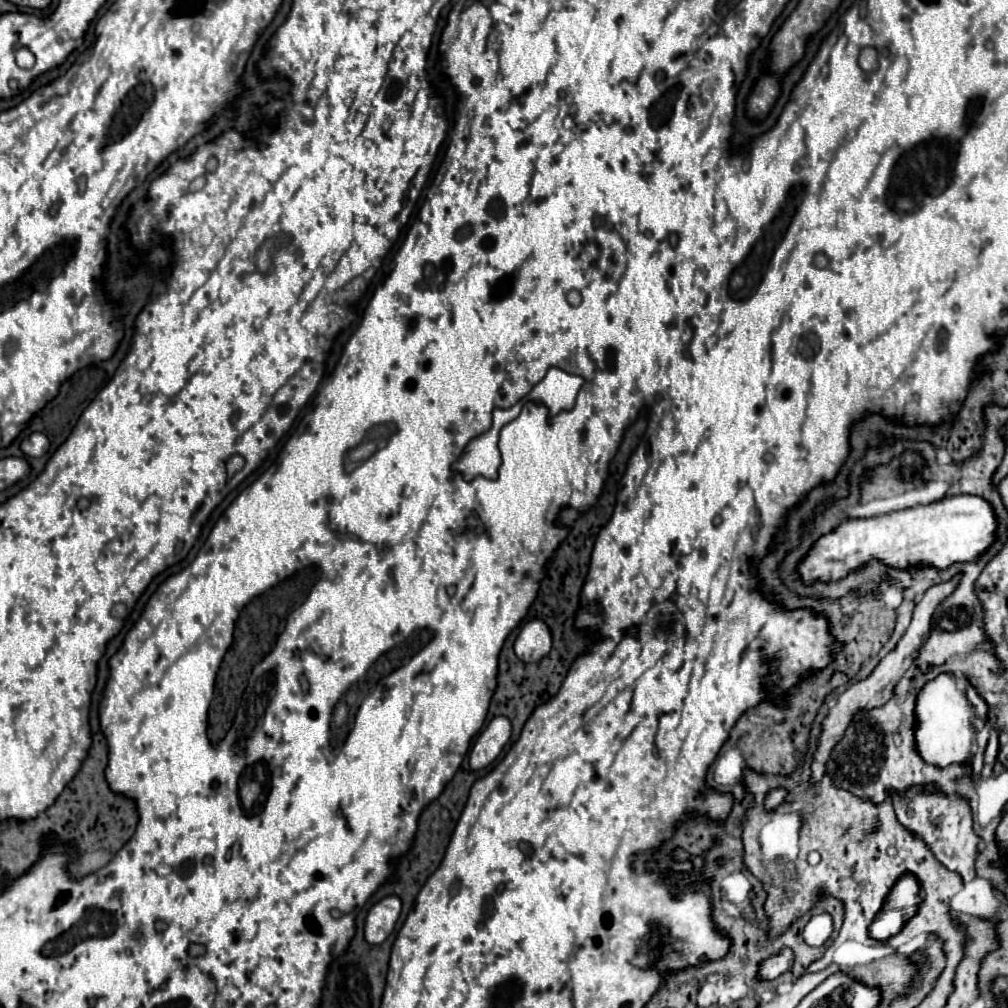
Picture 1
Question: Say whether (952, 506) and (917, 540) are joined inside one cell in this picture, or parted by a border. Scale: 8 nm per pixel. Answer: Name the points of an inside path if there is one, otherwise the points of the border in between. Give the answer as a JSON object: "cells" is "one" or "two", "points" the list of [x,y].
{"cells":"one","points":[[937,528]]}

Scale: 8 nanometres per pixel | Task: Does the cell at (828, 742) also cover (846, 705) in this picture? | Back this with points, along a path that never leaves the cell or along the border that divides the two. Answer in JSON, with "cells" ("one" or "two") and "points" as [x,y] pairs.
{"cells":"one","points":[[839,725]]}

